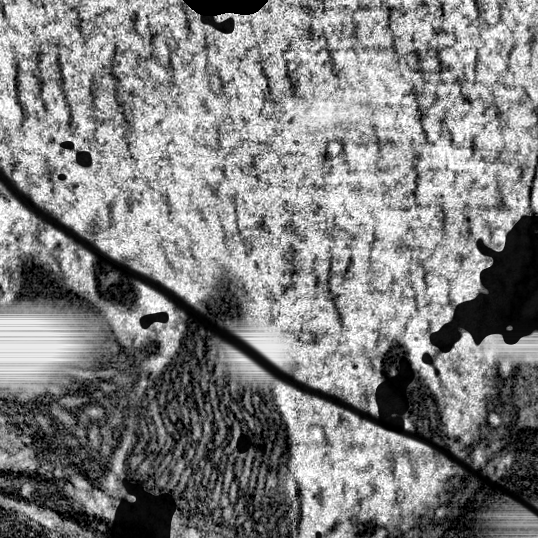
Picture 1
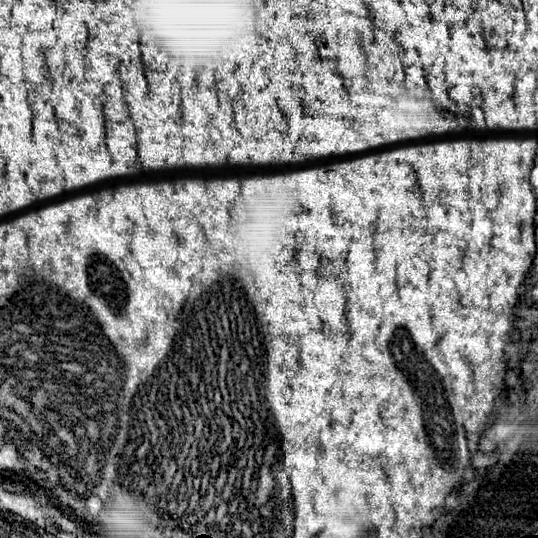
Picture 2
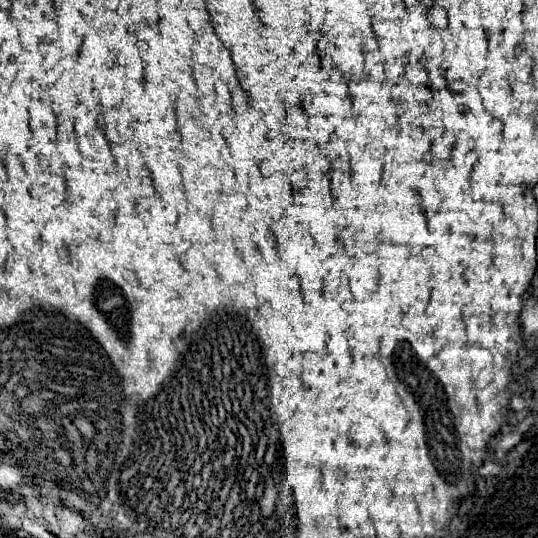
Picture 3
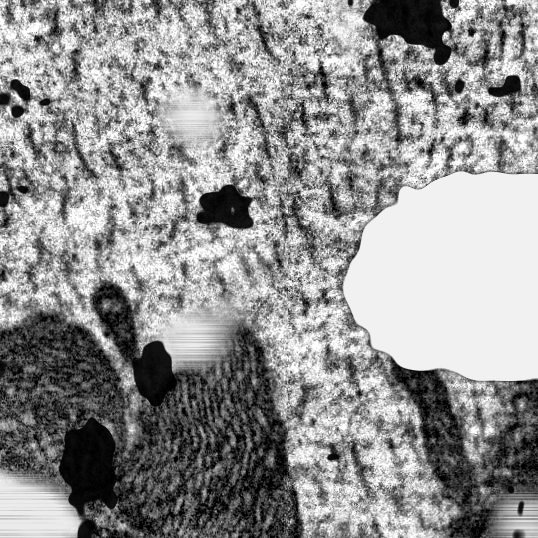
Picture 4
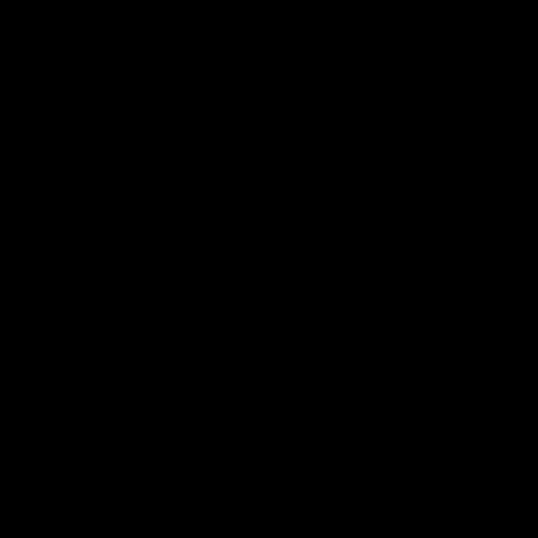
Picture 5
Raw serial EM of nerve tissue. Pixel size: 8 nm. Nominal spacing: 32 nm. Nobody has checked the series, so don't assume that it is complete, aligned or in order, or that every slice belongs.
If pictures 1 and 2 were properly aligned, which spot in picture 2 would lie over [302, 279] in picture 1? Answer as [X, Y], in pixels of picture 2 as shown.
[306, 251]

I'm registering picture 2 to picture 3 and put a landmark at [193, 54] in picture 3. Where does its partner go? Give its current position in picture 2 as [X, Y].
[196, 75]

